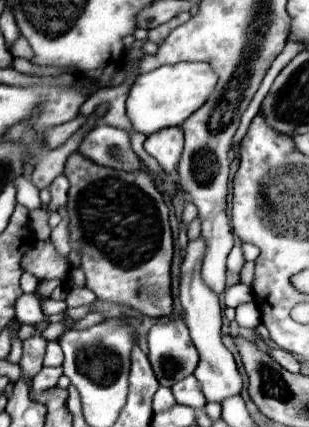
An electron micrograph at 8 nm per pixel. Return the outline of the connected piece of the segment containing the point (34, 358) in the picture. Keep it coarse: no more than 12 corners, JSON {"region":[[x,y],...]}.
{"region":[[47,320],[37,324],[37,334],[23,342],[21,368],[35,376],[43,366],[45,340],[41,332]]}

